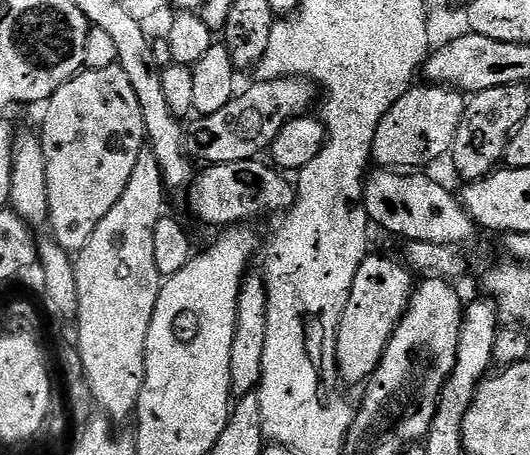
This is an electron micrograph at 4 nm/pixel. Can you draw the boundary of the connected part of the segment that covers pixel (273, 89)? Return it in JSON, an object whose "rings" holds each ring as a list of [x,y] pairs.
{"rings":[[[290,76],[286,79],[272,79],[272,80],[263,80],[263,81],[254,81],[254,84],[251,85],[250,88],[247,89],[246,92],[235,94],[234,99],[232,101],[228,101],[228,105],[224,105],[224,109],[220,109],[220,113],[216,113],[215,115],[203,118],[201,120],[202,124],[199,125],[198,128],[195,129],[194,132],[189,132],[188,135],[188,151],[191,156],[195,160],[203,159],[203,164],[213,165],[215,163],[231,163],[232,161],[244,161],[245,159],[258,159],[259,156],[265,152],[271,145],[272,141],[276,139],[280,130],[283,129],[284,125],[288,123],[290,120],[303,118],[309,111],[307,111],[310,105],[316,101],[316,87],[315,84],[311,83],[308,79],[298,79],[294,76]]]}

